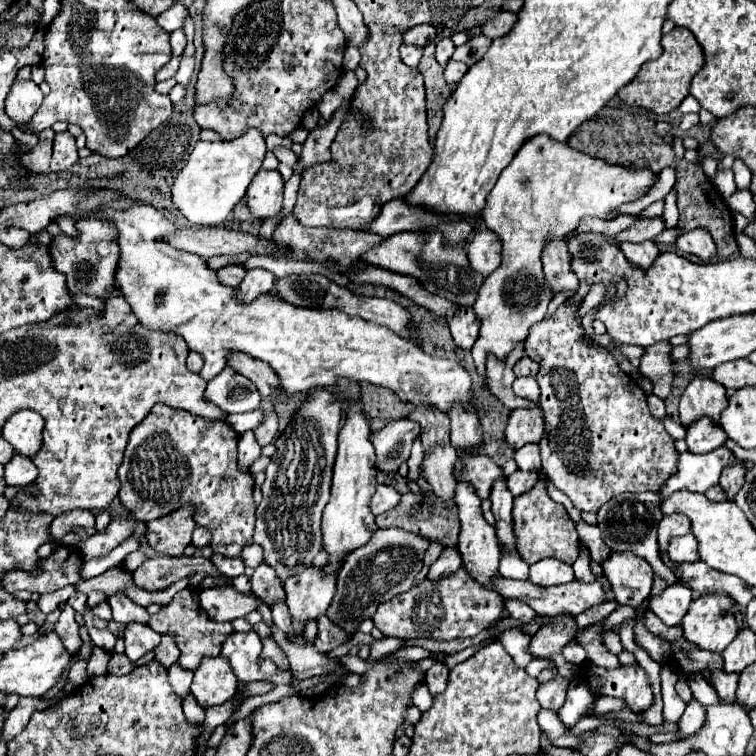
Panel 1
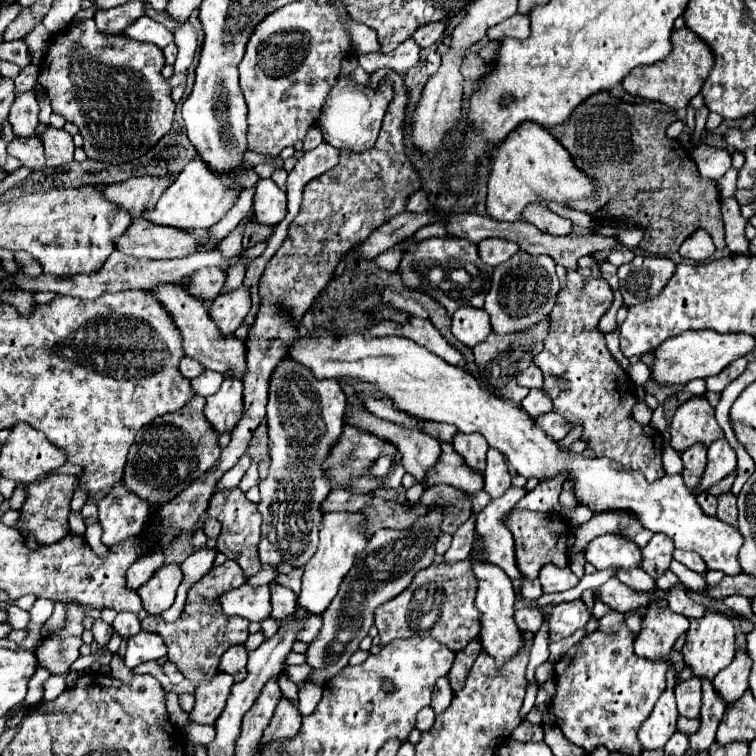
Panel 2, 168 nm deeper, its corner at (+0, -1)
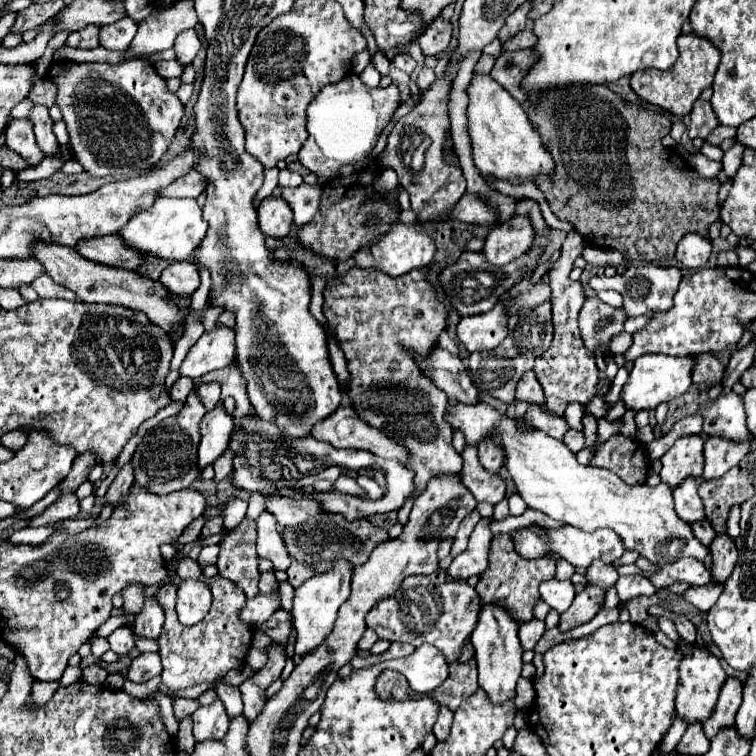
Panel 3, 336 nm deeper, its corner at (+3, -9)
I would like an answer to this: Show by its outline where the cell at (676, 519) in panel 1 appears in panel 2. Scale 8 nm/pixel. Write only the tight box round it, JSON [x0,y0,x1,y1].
[639,533,673,579]

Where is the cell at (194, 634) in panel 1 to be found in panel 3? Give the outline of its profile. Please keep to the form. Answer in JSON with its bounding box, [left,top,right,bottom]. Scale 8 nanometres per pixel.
[156,553,252,691]

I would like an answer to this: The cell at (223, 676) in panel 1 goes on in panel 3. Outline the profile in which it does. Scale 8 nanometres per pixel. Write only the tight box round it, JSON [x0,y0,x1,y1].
[192,699,230,741]

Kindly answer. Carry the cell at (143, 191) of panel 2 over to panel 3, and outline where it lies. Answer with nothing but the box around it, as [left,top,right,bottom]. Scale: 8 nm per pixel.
[158,169,206,197]

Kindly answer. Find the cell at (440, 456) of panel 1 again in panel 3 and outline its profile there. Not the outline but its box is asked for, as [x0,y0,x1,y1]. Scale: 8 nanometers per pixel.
[312,407,408,465]

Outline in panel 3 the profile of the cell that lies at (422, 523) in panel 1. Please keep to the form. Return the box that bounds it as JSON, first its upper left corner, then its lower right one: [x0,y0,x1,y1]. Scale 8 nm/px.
[282,513,388,565]

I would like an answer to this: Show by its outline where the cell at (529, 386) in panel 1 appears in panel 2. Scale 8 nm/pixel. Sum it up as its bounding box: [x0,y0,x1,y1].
[521,389,553,417]

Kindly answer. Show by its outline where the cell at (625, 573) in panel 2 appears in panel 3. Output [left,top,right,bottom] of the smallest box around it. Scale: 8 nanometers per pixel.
[586,561,618,591]

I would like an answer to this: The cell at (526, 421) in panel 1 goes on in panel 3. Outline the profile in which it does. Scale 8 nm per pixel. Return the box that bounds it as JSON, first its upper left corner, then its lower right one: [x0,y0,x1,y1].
[562,431,584,453]

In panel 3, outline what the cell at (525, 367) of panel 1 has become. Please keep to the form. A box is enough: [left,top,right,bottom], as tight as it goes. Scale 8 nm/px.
[516,371,544,405]

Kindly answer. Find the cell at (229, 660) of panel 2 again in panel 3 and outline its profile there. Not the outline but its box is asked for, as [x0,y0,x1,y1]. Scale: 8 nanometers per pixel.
[216,681,242,717]

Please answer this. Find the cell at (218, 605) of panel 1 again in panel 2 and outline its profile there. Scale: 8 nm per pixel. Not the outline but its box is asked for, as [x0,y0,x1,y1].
[221,583,271,621]

